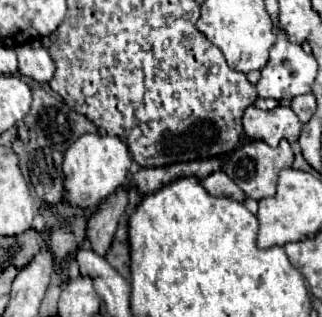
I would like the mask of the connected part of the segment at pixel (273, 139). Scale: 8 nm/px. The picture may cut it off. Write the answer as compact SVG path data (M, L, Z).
M248 106L242 122L248 138L262 140L268 146L278 146L282 138L286 138L288 142L296 142L302 130L298 116L286 106L278 106L274 110L260 110L256 106Z

